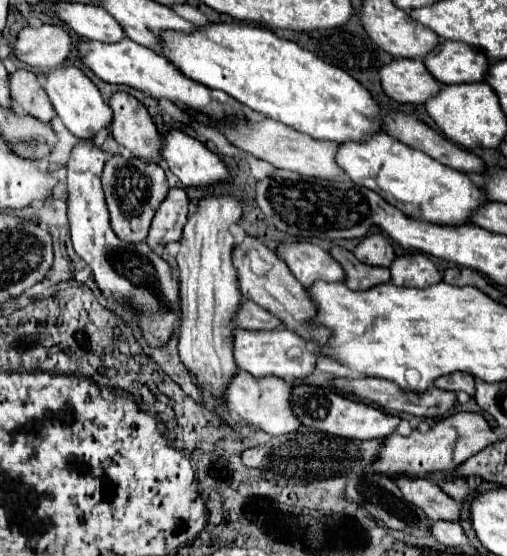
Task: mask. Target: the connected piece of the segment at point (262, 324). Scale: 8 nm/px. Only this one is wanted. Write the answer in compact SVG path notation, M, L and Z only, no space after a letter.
M247 302L239 308L239 314L237 314L237 328L245 328L245 330L277 330L277 328L283 328L283 322L269 314L265 308L253 304L253 302Z

